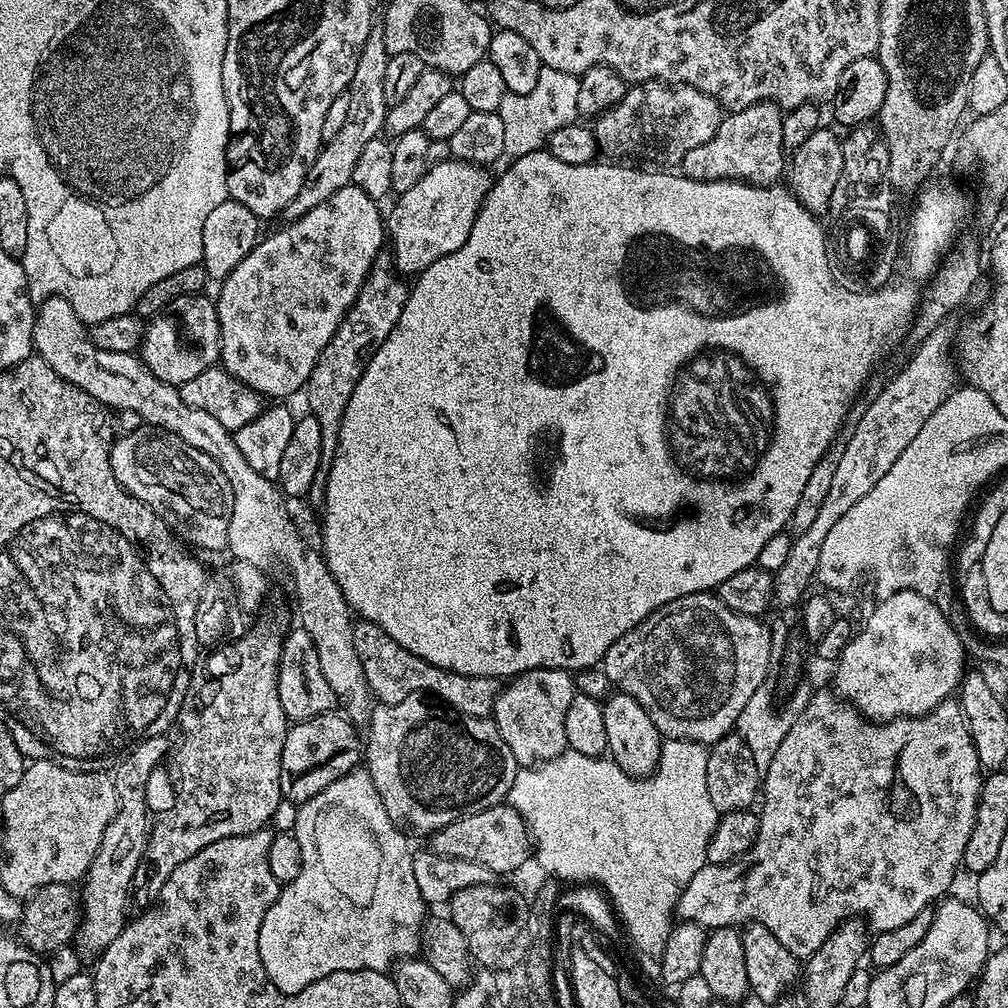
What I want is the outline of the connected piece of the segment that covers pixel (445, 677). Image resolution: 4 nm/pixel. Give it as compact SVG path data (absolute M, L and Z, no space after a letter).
M368 620L353 623L352 637L354 638L354 650L358 650L358 658L362 662L369 693L379 703L397 704L402 702L402 698L433 692L436 695L433 697L439 698L447 707L458 710L462 714L481 718L491 717L496 695L500 693L502 687L497 677L467 676L442 670L418 658L418 654L410 654L406 646L398 646L398 642L394 642L394 638L390 638L390 634L382 630L382 626L371 624Z

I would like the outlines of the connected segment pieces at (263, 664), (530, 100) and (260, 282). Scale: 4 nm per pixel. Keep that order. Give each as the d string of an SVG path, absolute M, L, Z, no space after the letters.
M260 620L253 628L251 625L239 640L233 640L231 644L221 644L219 648L215 649L209 655L212 657L209 658L208 665L205 668L197 666L192 669L190 686L186 690L186 698L182 702L178 717L180 745L177 748L175 745L174 748L174 756L176 752L176 797L173 798L172 805L157 820L155 817L148 833L146 854L138 862L138 870L134 870L130 900L135 907L137 904L137 909L143 910L152 907L156 903L156 899L160 897L160 891L166 882L166 878L170 878L170 874L174 874L174 870L178 870L178 866L182 866L182 862L186 862L186 858L194 858L194 854L198 854L198 850L210 846L210 842L218 842L222 838L234 838L242 834L250 834L260 828L267 828L272 824L272 815L278 810L282 799L280 795L282 748L286 742L286 734L290 727L286 710L282 708L282 698L278 696L278 670L280 669L280 655L284 649L285 635L286 628L283 628L278 621Z
M541 65L537 85L529 94L508 93L499 103L498 114L502 118L502 126L505 127L501 163L507 166L526 154L541 151L547 145L550 134L554 134L562 126L575 123L579 98L579 77Z
M353 183L347 184L342 190L338 190L338 194L330 194L330 198L326 198L326 202L322 202L322 206L314 206L314 210L310 210L302 218L285 223L283 225L285 228L280 228L277 232L270 233L269 236L267 233L260 243L254 246L254 250L250 250L250 254L246 254L246 258L242 258L242 262L238 262L238 266L234 266L234 270L219 285L220 296L215 297L215 302L220 323L219 363L231 376L238 378L238 382L250 386L262 398L269 398L268 396L288 398L284 396L292 396L299 388L301 391L307 385L310 374L318 362L318 354L322 354L322 350L326 350L326 342L330 342L330 338L334 338L334 330L338 330L342 318L352 309L352 303L356 301L362 290L362 282L367 278L372 265L381 255L380 247L383 244L385 247L386 220L382 212L380 216L380 207L381 205L370 199L361 188L356 187Z

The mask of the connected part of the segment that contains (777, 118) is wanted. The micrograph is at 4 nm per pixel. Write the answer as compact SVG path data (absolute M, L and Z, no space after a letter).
M755 104L723 117L710 142L690 150L682 165L683 175L692 180L736 180L757 186L772 186L786 172L786 151L782 142L785 113L777 104Z

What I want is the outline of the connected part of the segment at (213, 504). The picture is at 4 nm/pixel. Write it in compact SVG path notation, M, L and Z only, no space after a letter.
M145 426L133 432L123 433L113 443L110 466L114 470L114 478L118 478L120 485L134 498L142 501L147 508L159 514L185 545L193 549L205 548L208 552L223 553L227 549L234 494L230 490L226 474L222 474L218 462L214 462L210 454L202 454L202 450L190 446L190 442L182 442L178 434Z

